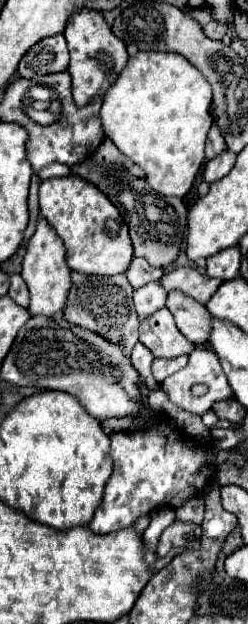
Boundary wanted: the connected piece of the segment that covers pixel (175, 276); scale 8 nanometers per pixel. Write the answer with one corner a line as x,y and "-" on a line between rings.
176,268
170,274
164,274
162,284
166,292
170,290
180,290
186,296
192,296
200,304
206,304
212,294
218,290
222,280
214,280
206,274
200,274
196,268

